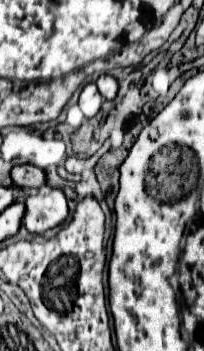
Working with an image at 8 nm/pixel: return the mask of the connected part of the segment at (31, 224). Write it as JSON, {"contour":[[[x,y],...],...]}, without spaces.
{"contour":[[[57,188],[51,190],[47,196],[41,196],[41,194],[27,196],[25,206],[27,206],[27,212],[23,218],[23,226],[33,234],[43,234],[63,224],[69,216],[67,198]]]}

